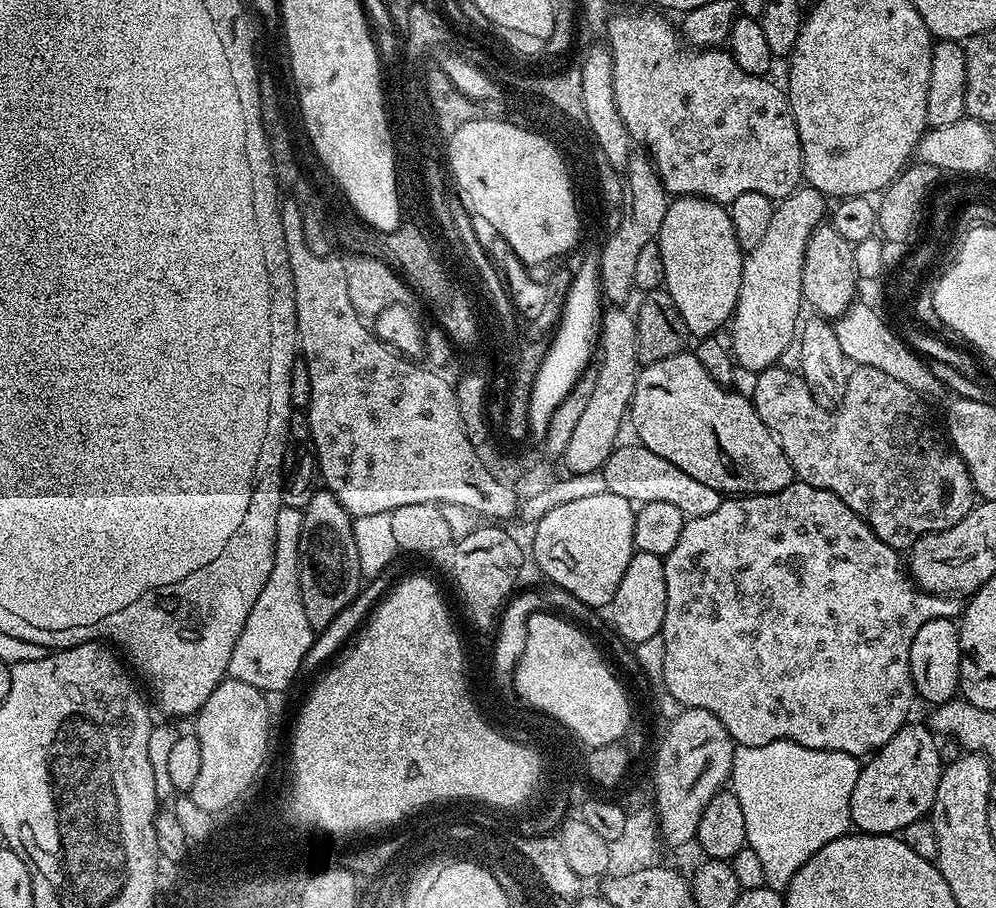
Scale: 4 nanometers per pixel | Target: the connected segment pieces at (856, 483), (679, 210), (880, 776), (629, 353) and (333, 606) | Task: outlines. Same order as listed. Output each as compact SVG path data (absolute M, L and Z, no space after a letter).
M856 366L848 373L848 385L842 399L839 401L838 407L835 409L837 412L832 413L832 410L816 401L814 394L810 390L810 386L806 384L804 377L800 375L799 371L792 369L791 372L788 368L780 367L763 368L759 372L754 382L754 394L750 399L753 406L756 407L758 418L762 418L765 426L776 435L776 440L782 446L782 450L792 467L795 479L799 483L809 484L822 490L830 490L830 494L842 498L842 502L846 502L846 506L850 506L850 510L854 510L854 514L862 517L870 526L870 530L874 530L874 534L878 534L878 538L882 538L882 542L892 545L897 550L903 549L903 544L905 543L905 547L909 543L910 537L922 536L925 532L946 530L950 526L962 522L962 518L966 518L966 514L970 514L970 510L974 506L974 493L972 491L972 479L968 473L968 468L964 465L964 459L950 447L949 441L941 433L940 437L928 425L928 412L924 409L923 402L920 401L923 400L921 393L910 390L910 386L898 382L898 378L890 378L890 374L882 374L882 370Z
M677 196L669 203L659 232L658 243L662 250L663 287L674 298L674 306L686 322L689 337L716 336L719 328L731 321L738 302L738 290L742 282L745 253L734 234L734 226L728 217L727 207L707 200L704 196Z
M915 722L903 724L886 746L876 749L867 761L869 764L861 767L858 782L854 782L854 794L850 794L850 814L859 831L873 832L875 836L900 834L910 822L918 822L931 813L942 771L935 739L931 727L923 728Z
M624 306L605 307L598 329L598 382L586 411L576 423L574 434L570 434L570 443L566 445L562 457L562 463L568 467L571 475L601 471L612 451L618 447L619 428L629 415L636 377L641 367L636 349L635 315Z
M327 490L313 491L310 502L302 509L302 530L300 531L300 565L298 566L298 582L302 594L302 610L306 610L306 622L310 622L313 633L326 630L346 606L350 606L353 598L360 593L362 577L360 574L360 559L358 558L358 546L354 542L354 530L352 522L354 517L348 513L334 498L334 494Z

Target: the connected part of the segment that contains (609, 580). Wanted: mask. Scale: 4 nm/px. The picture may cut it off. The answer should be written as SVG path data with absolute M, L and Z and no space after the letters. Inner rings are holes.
M607 490L591 498L562 502L562 506L554 506L554 510L531 529L531 559L532 556L536 559L541 574L555 587L564 588L594 609L607 609L636 547L635 517L636 508L632 501L618 498L618 494Z

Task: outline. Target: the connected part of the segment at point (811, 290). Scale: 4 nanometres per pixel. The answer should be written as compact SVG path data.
M821 223L820 227L815 228L810 234L810 242L806 246L806 258L802 262L802 290L804 291L804 304L810 306L811 311L825 318L839 318L852 307L857 299L856 284L858 277L854 266L854 245L846 242L838 230L834 230L831 223Z

